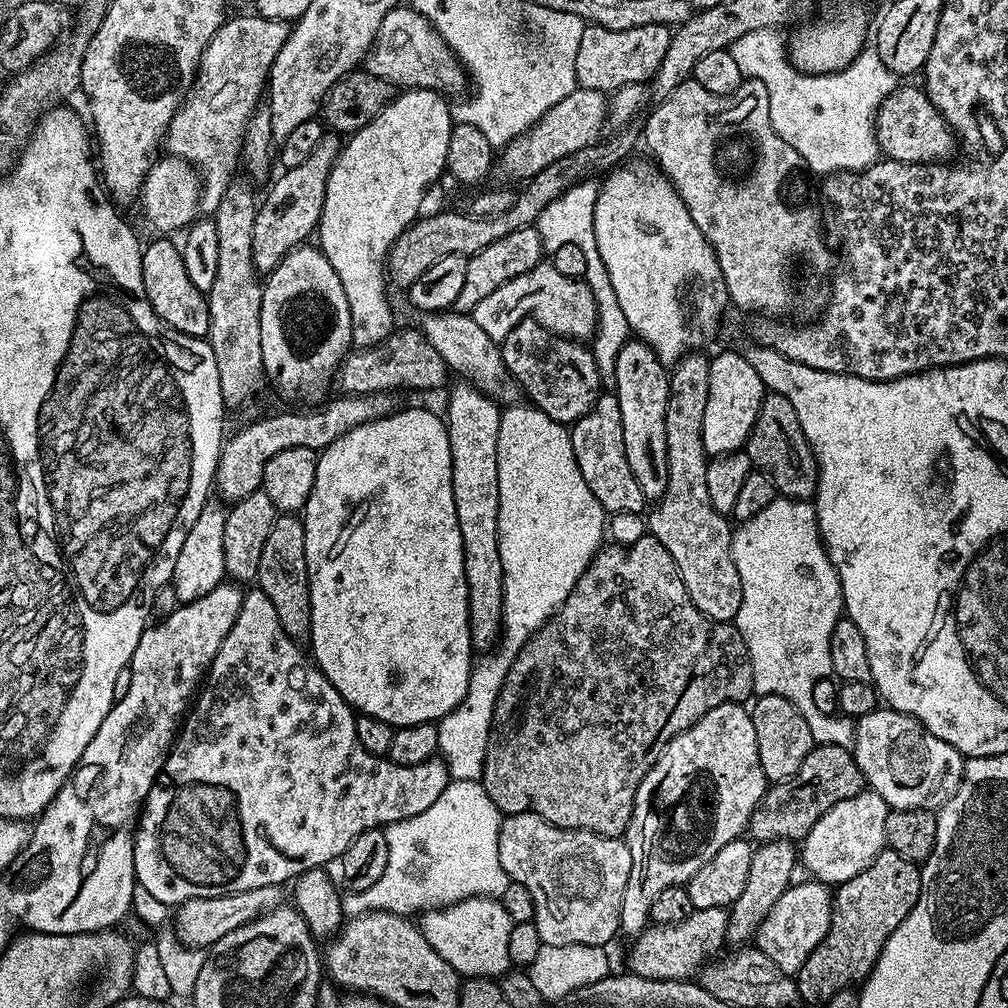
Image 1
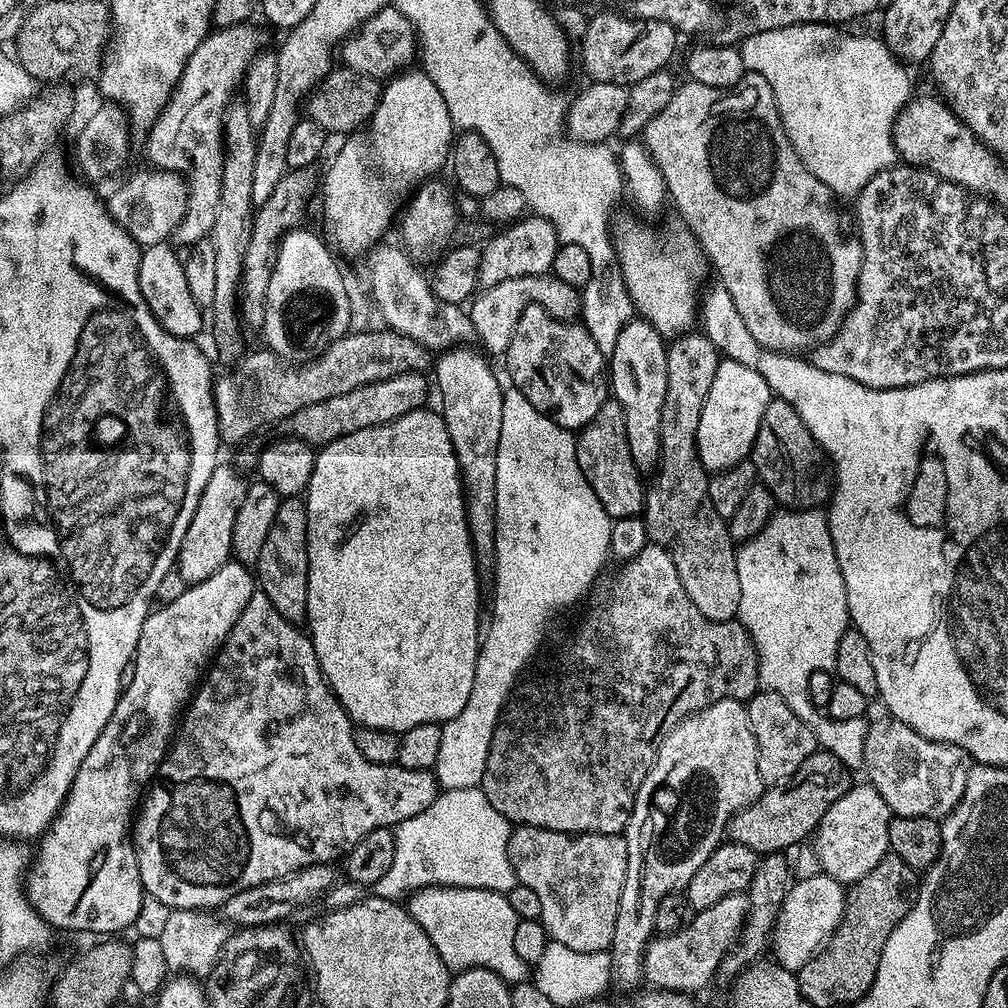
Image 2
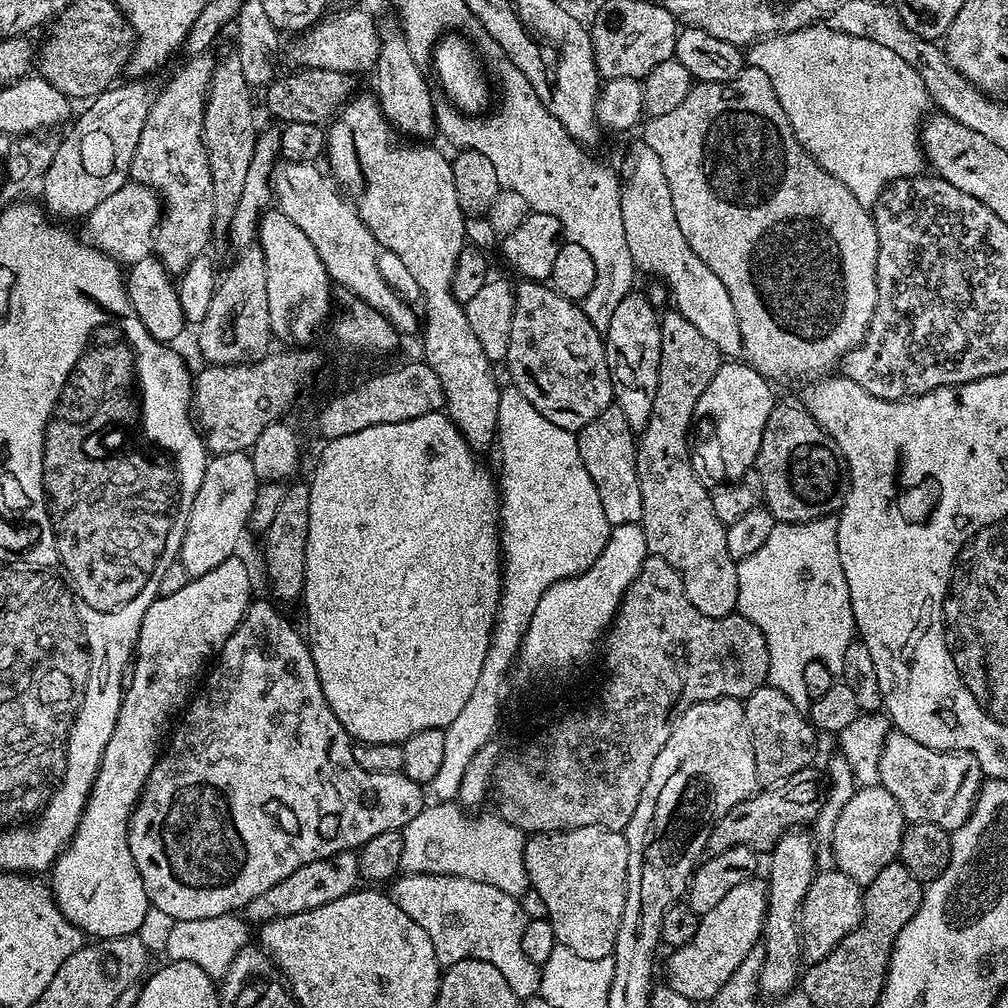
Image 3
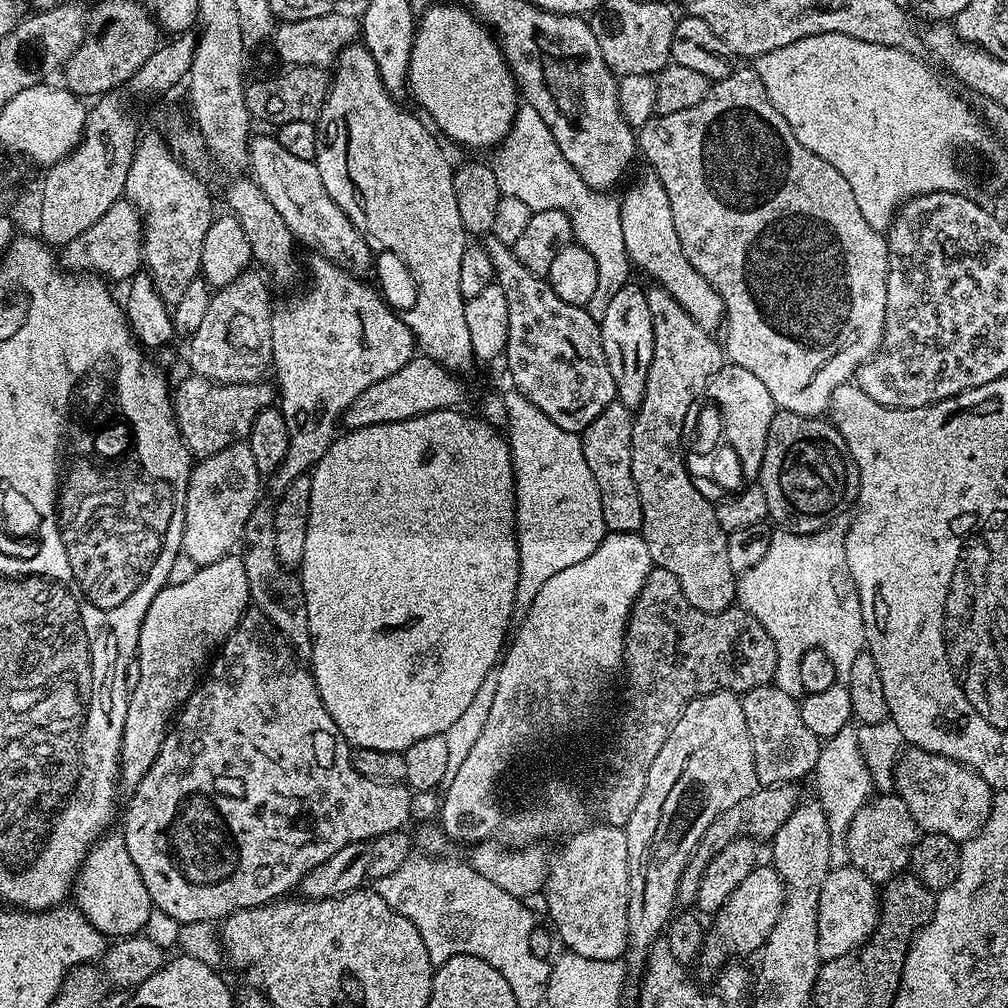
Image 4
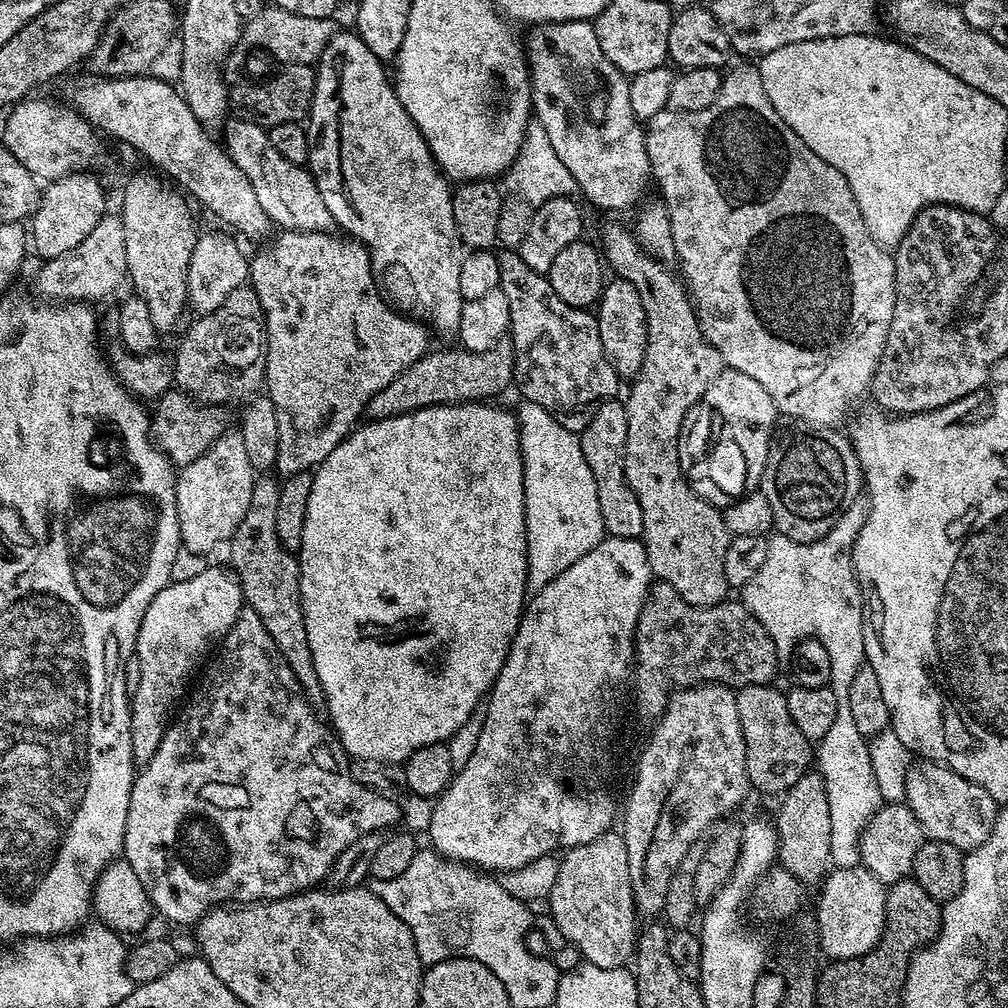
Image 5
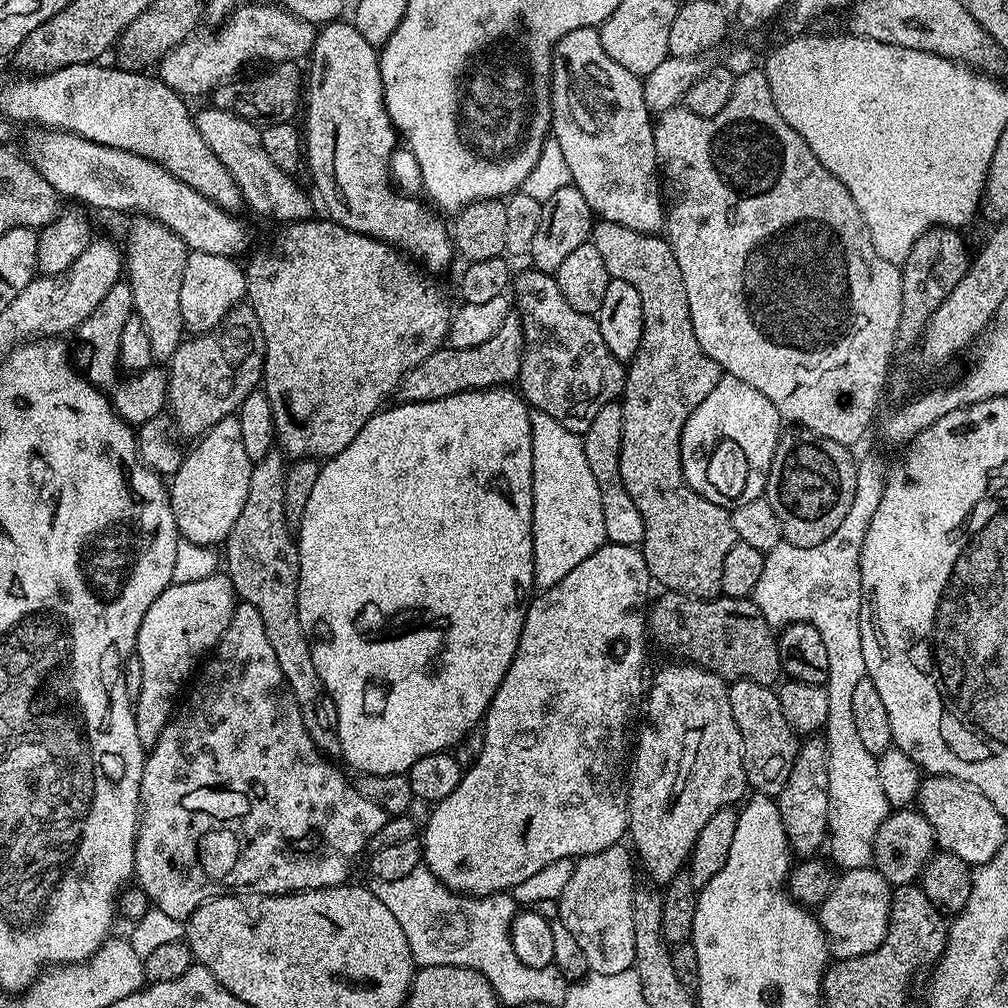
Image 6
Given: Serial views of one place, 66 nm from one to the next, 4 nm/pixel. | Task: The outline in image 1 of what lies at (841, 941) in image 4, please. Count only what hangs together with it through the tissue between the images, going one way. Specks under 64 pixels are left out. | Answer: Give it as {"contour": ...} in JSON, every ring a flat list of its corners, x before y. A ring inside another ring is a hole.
{"contour":[[811,879,805,885,788,888,786,894,774,902,774,910,766,914,762,926,758,926,755,947,766,954,766,958,770,958,778,970,789,974,799,972,806,958,810,958,822,938,826,938,832,917,832,898,829,885,819,880]]}

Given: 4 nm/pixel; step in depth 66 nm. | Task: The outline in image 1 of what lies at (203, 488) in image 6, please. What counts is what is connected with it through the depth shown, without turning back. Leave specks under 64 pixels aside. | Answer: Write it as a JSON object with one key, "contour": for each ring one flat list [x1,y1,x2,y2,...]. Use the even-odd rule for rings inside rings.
{"contour":[[209,502,204,505,202,514,198,514,194,526,190,526,190,534,186,534,186,542,182,542,182,550,178,550,178,562,174,562,170,583,162,586,162,590,158,590,158,594,154,594,152,610,157,617,168,616,179,604,194,602,205,596,210,590,217,588,219,584,225,583,222,532,226,526,227,517,228,508,223,503]]}

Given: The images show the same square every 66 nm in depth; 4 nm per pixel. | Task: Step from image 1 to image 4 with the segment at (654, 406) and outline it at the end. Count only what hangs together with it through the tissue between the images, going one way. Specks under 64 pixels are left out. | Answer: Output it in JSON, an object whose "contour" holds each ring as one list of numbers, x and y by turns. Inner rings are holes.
{"contour":[[635,282,622,286,598,323,606,366,610,366,610,378,614,378,616,400,635,410,646,394,646,378,654,358,654,326,650,322,647,291,643,287,640,289]]}

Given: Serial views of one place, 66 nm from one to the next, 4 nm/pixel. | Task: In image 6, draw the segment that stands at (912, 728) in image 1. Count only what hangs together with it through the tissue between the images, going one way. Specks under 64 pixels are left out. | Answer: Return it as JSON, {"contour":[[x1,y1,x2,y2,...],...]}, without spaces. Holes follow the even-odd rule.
{"contour":[[925,775,920,781,918,810,930,822,936,835,936,843,943,851,958,854,969,866,990,862,994,854,1006,843,1005,817,994,810,994,802,976,788,949,776]]}

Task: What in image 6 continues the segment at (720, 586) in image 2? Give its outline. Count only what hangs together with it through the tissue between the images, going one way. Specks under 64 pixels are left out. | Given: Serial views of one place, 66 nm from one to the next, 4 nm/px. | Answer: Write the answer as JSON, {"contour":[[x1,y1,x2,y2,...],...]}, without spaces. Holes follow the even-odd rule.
{"contour":[[597,219,592,226,590,243,594,246,598,246,598,254,601,256,604,265,606,265,609,277,621,280,622,282,630,282,630,286,634,286,634,290,638,290,638,298,642,298,642,342,638,346,638,350,635,354,632,355,624,377,620,469,622,470,622,482,626,486,630,498,634,498,634,506,638,506,638,514,642,514,642,522,644,523,644,542,642,551,646,558,648,575,655,583,657,580,658,583,664,584,660,586,674,592,681,592,687,596,694,596,697,598,715,597,717,593,720,592,720,583,722,582,722,562,726,559,726,553,730,551,730,546,734,546,737,541,736,535,734,534,734,526,732,525,732,514,729,509,718,506,706,498,702,498,687,482,685,482,684,471,682,470,680,443,682,442,682,430,686,426,690,414,702,402,702,398,706,398,706,394,710,394,714,390,714,386,718,386,718,382,722,375,722,369,718,366,718,362,711,360,711,358,709,358,702,350,702,346,698,346,698,338,694,338,694,326,690,326,690,306,686,302,686,286,682,282,682,269,678,267,678,258,674,258,674,250,668,245,667,239,665,239,663,235,639,232,628,226,618,226,618,222]]}

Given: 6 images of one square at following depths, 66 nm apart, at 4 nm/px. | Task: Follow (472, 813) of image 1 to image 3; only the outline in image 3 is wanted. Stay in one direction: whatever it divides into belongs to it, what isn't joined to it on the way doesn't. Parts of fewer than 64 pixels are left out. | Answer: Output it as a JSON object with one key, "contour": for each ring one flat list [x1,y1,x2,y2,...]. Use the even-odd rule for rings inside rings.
{"contour":[[432,802,429,803,420,813,418,818,414,818,402,830,404,837,402,838,402,862,401,869,405,873,409,872,425,872,426,874,438,874,439,876,457,876,458,878,470,878,474,882,486,882,490,886,498,886,505,890,515,889,515,884,528,884,528,871,524,865,524,841,526,833,521,828,510,826,510,822,506,822,498,814,491,814,492,816,472,816,476,814,469,814,459,803,456,802]]}

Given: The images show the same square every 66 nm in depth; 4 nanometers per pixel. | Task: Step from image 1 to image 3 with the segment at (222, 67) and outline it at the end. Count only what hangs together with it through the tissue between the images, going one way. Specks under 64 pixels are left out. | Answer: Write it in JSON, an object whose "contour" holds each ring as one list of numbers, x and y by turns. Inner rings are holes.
{"contour":[[205,54,202,56,194,56,187,59,182,68,178,69,168,81,156,93,156,100,150,106,150,114,146,118,146,126,142,126,142,135,138,138,138,150,134,150,134,158,132,165,128,171,129,177,135,183,144,184,147,188,152,189,157,193,162,201,162,211,160,214,160,225,156,228,156,239,154,241,154,255,162,262,162,266,166,266,166,270,173,274,181,274,190,266,190,262,194,261,199,256,205,255,208,244,208,239,214,236,214,182,210,178,210,162,208,161,208,151,204,145,204,103,208,101,208,87,212,81,212,70,214,60,211,60,211,55]]}

